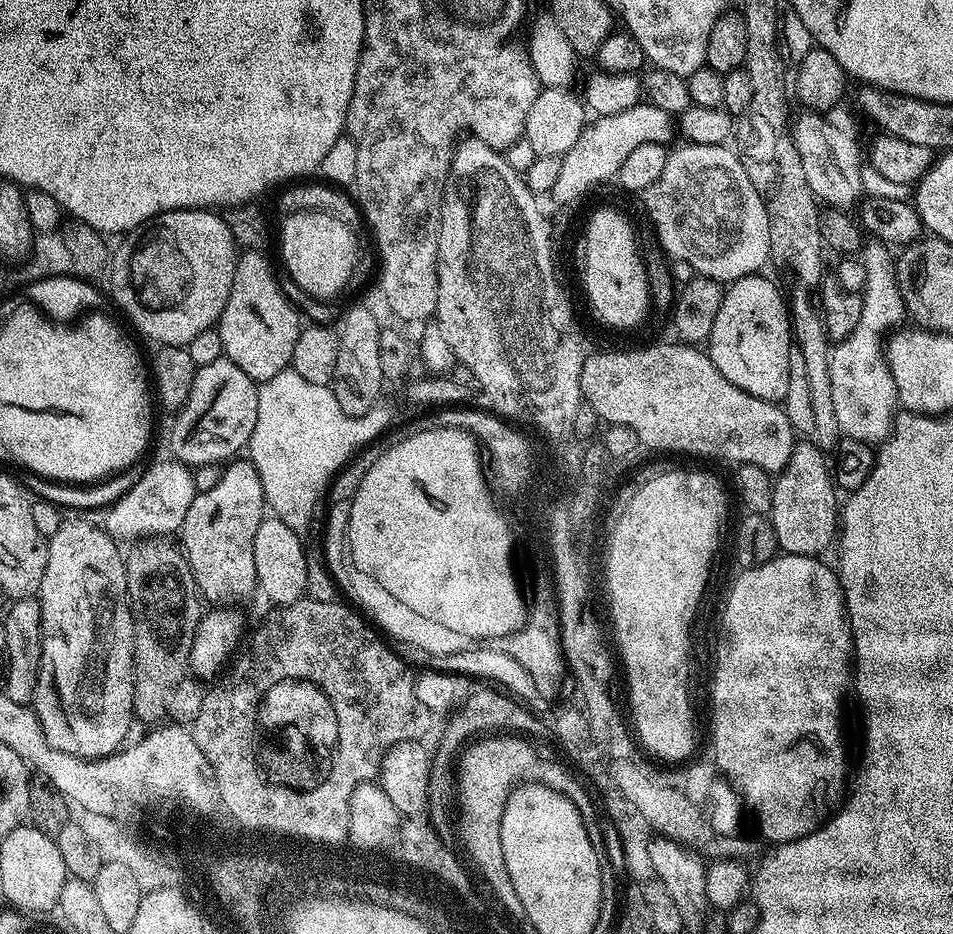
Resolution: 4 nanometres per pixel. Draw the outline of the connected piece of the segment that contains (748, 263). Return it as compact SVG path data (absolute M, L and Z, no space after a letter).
M684 142L681 145L681 148L673 147L669 151L658 182L642 193L644 208L656 227L661 246L669 252L669 257L690 262L696 274L709 276L711 280L731 282L759 273L763 269L760 267L770 260L768 218L764 214L762 198L758 190L754 190L754 182L750 182L739 155L724 144Z

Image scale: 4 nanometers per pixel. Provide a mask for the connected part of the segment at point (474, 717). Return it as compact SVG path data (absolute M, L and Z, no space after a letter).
M486 686L490 688L480 688L477 687L475 691L473 691L472 695L465 698L463 704L460 705L459 708L455 709L447 717L446 723L448 725L444 728L444 737L441 738L440 741L436 744L436 752L431 753L430 756L430 771L428 773L428 812L429 818L432 820L433 828L438 834L438 838L441 839L442 843L447 846L452 846L457 843L457 836L453 829L453 825L445 820L445 815L447 812L445 811L445 805L442 801L442 798L450 791L450 775L448 775L449 770L449 757L453 757L457 755L461 749L465 747L471 741L472 735L474 734L475 728L484 728L488 725L512 725L515 728L524 728L528 729L532 732L543 732L546 727L545 721L540 721L538 717L535 716L534 713L531 712L531 707L525 706L519 699L513 698L507 691L497 690L495 687Z

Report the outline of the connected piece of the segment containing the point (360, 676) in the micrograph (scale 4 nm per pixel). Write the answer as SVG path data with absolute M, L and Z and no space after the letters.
M301 598L293 604L272 610L276 612L269 611L264 616L268 621L268 628L264 628L264 632L256 636L256 644L252 644L252 656L248 656L248 660L244 660L244 664L236 668L236 676L228 680L225 688L216 688L213 699L205 701L197 710L195 722L190 730L197 733L200 746L208 754L209 760L216 765L224 800L228 800L228 808L232 808L232 812L240 816L243 825L279 828L285 832L303 833L304 836L324 837L325 840L340 837L344 832L345 811L354 789L379 777L380 763L384 761L384 756L390 748L398 742L424 738L428 727L434 723L432 713L428 712L426 706L418 700L417 683L414 677L412 678L413 669L401 659L389 641L367 619L363 620L364 616L355 607L347 608L340 603L339 599L322 602Z

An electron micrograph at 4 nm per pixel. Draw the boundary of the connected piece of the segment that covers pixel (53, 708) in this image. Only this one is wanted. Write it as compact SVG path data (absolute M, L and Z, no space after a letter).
M65 519L58 534L48 540L46 574L42 574L38 593L42 614L42 654L36 683L39 709L35 714L46 734L46 742L50 742L54 750L83 756L85 760L111 756L117 751L129 739L128 726L134 718L134 667L129 663L134 624L132 606L128 603L124 556L121 545L99 523L96 524L88 520Z

